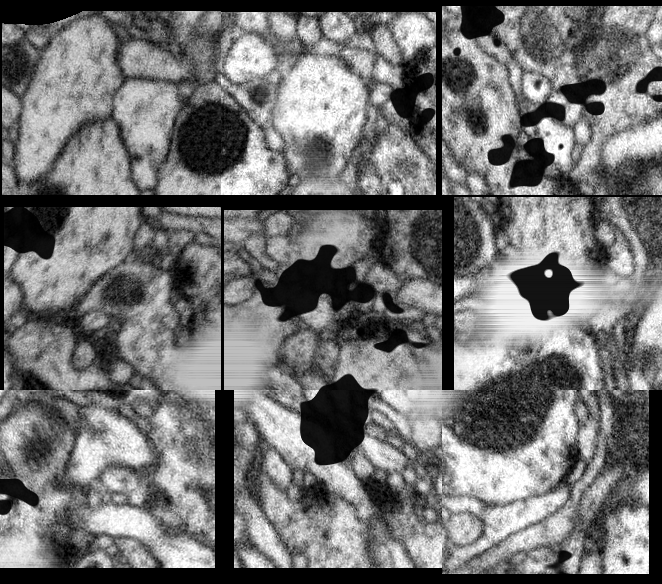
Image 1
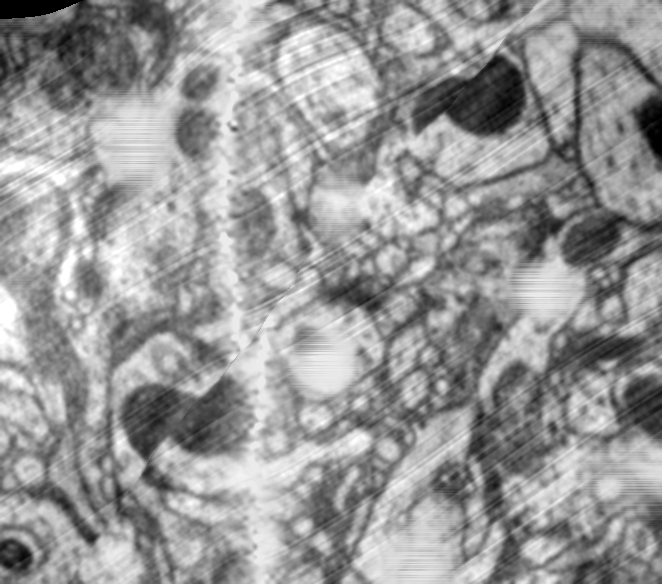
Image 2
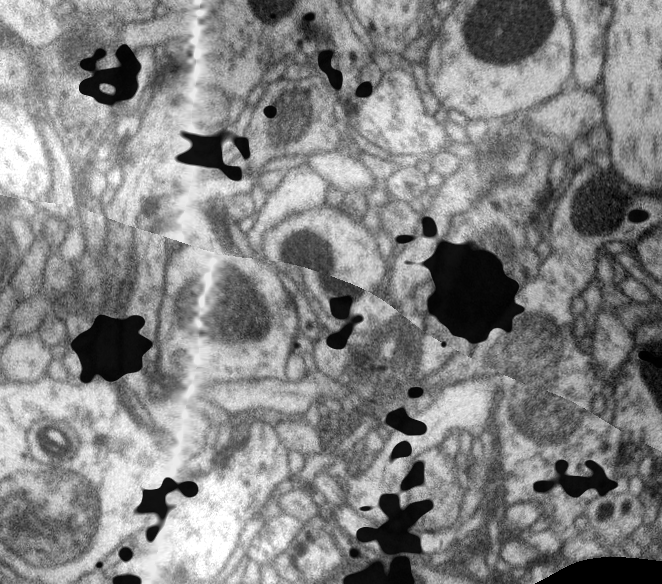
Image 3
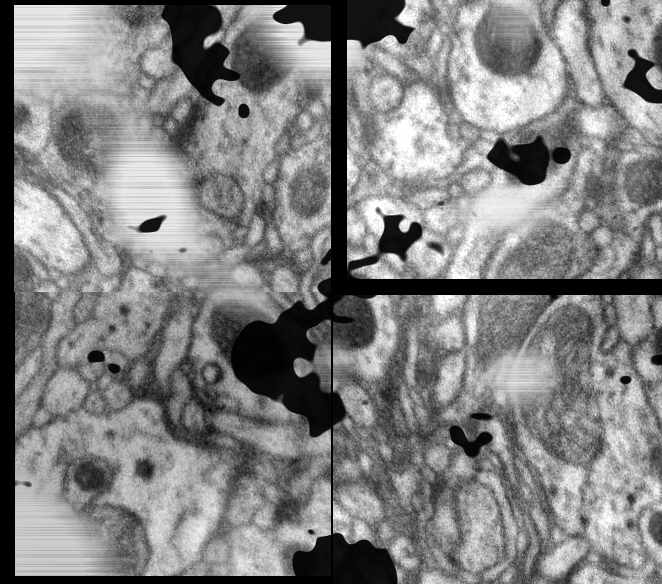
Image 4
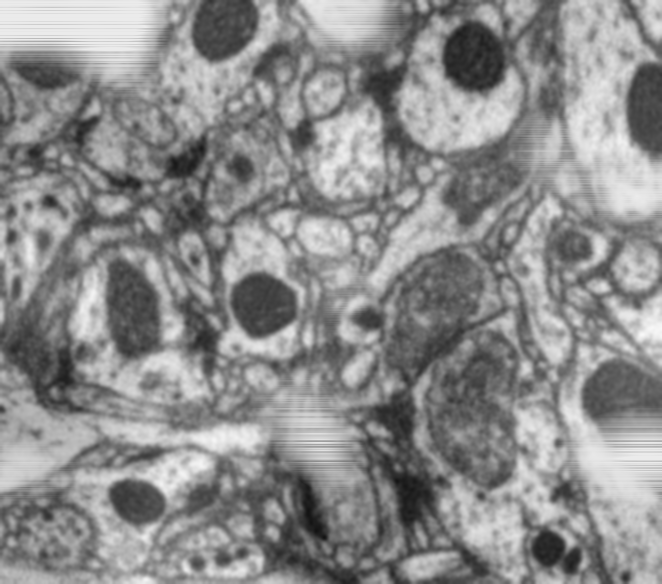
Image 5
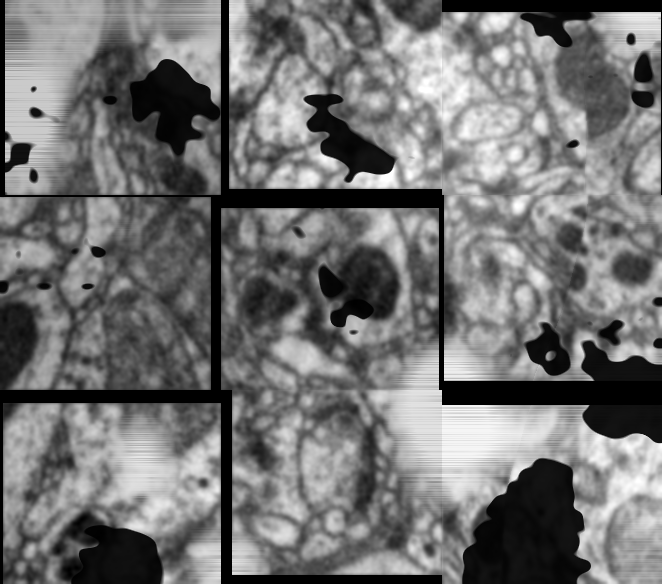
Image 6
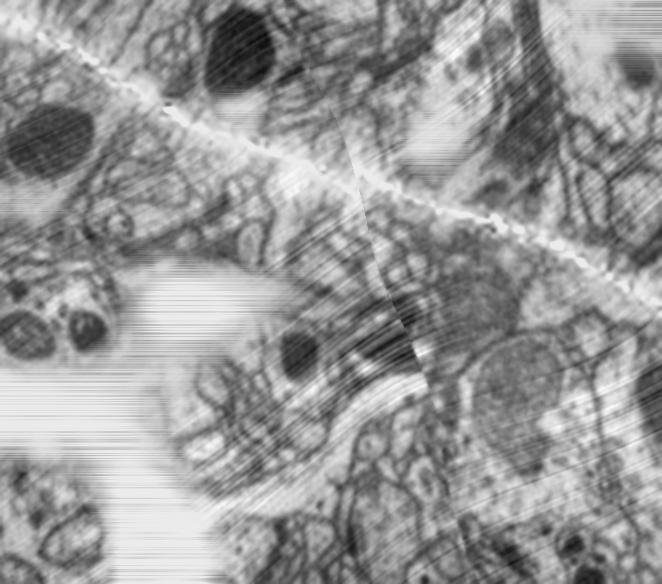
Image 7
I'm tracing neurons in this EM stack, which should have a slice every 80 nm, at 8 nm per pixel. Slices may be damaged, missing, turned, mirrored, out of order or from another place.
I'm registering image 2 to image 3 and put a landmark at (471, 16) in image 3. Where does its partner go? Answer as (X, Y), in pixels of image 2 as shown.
(415, 106)

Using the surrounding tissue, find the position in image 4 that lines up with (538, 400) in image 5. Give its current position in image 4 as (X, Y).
(614, 357)

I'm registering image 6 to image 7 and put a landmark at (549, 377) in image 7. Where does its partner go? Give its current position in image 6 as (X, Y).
(117, 323)

